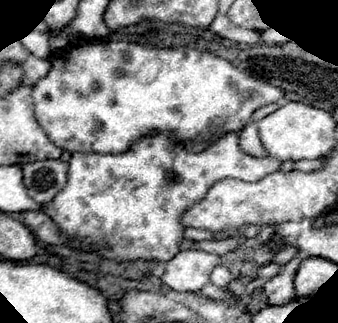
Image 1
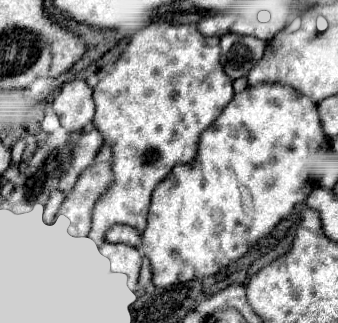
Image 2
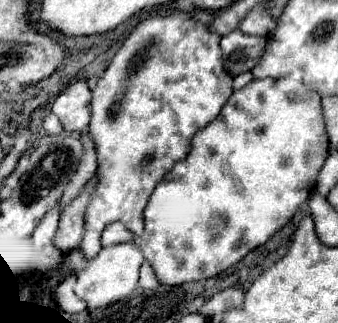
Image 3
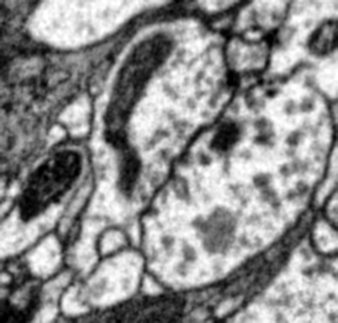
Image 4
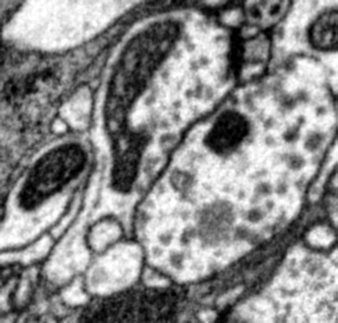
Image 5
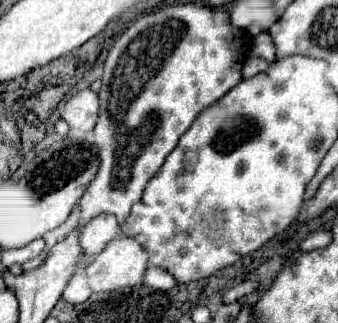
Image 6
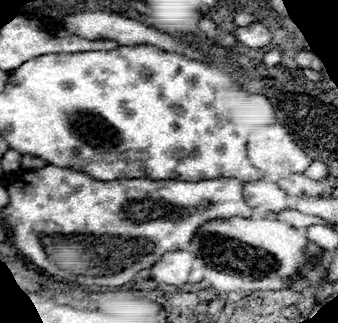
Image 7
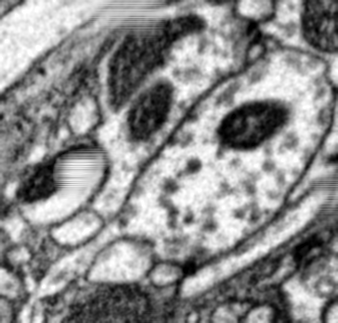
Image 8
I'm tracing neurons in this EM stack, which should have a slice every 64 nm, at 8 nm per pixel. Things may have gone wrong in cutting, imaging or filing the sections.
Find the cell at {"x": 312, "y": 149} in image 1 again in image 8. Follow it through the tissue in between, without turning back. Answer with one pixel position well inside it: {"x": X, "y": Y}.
{"x": 123, "y": 263}

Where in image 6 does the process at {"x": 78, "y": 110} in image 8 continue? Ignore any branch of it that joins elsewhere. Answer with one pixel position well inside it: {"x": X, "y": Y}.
{"x": 81, "y": 112}

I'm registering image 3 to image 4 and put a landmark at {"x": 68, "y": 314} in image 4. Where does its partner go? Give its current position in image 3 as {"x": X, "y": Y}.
{"x": 66, "y": 307}

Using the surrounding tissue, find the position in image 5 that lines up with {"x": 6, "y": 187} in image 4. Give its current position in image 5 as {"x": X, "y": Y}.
{"x": 4, "y": 179}

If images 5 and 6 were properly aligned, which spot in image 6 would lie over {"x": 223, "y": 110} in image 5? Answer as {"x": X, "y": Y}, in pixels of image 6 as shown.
{"x": 223, "y": 110}

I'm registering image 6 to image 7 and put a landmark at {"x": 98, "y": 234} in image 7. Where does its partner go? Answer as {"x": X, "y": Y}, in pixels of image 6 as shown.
{"x": 159, "y": 72}

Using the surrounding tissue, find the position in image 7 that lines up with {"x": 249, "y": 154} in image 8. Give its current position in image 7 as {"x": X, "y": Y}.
{"x": 107, "y": 107}

